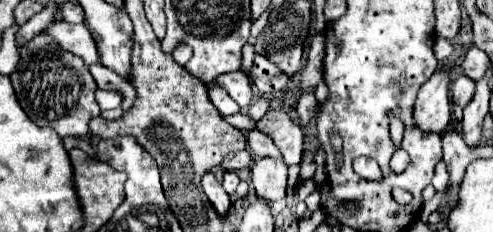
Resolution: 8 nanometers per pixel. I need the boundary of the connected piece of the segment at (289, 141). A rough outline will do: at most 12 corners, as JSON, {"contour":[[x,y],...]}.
{"contour":[[278,108],[256,124],[278,146],[288,168],[302,162],[304,134]]}

